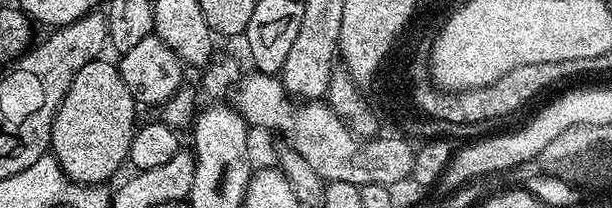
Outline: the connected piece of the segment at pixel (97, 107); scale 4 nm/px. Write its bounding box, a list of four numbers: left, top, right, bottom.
[50,60,137,186]

